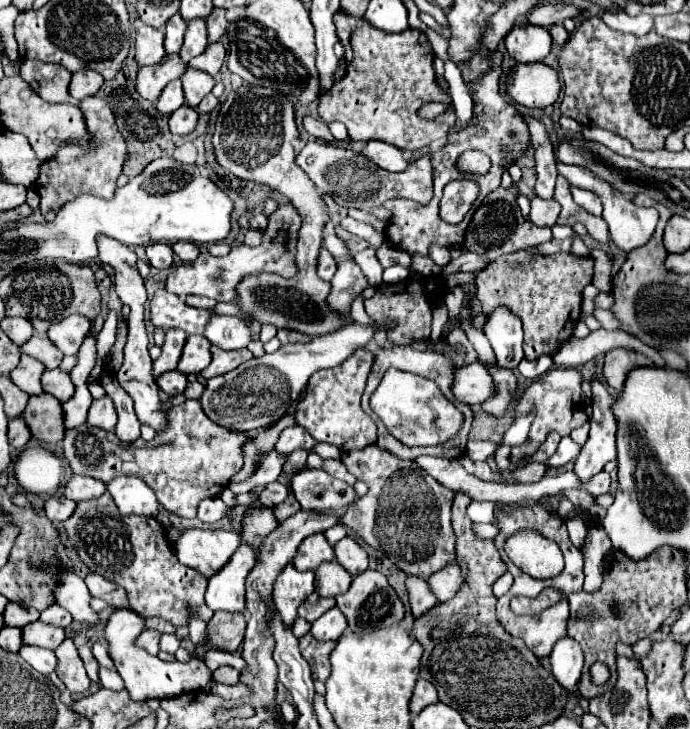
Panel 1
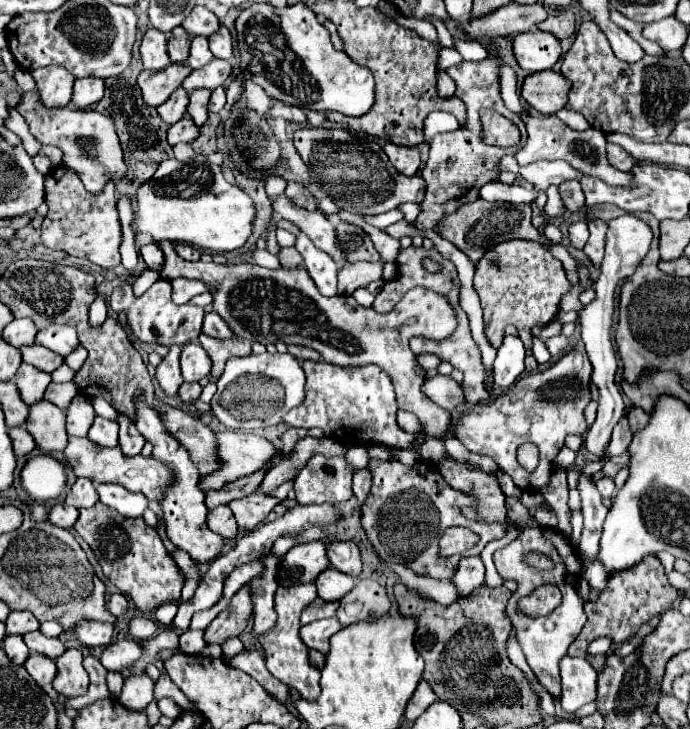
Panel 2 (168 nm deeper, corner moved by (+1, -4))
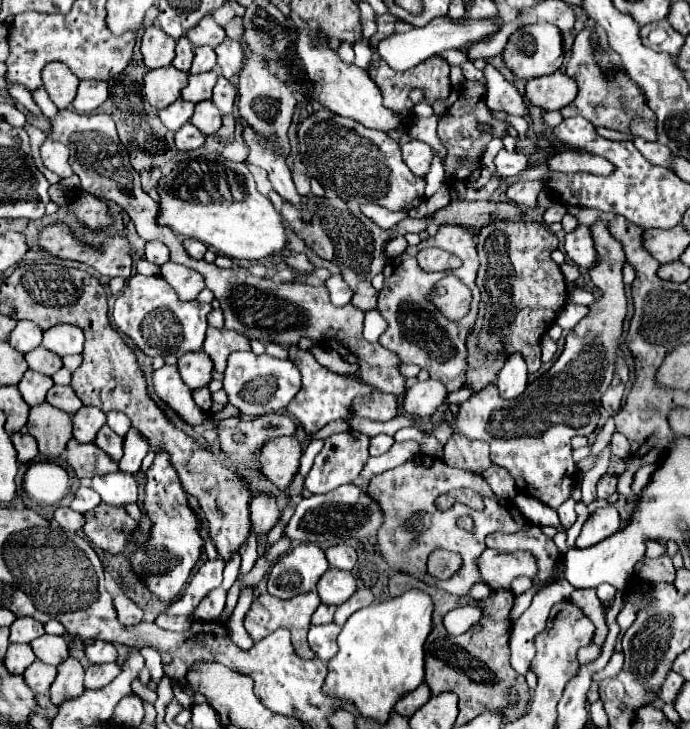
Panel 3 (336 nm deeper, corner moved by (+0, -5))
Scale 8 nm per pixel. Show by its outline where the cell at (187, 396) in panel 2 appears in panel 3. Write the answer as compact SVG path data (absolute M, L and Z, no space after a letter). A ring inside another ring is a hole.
M198 388L198 390L194 390L194 392L192 392L192 398L194 398L194 402L196 402L202 410L210 410L212 400L210 400L210 390L208 390L208 388Z

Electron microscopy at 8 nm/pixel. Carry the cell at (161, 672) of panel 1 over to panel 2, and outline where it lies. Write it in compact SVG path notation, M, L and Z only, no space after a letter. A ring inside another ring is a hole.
M131 675L123 683L123 691L119 695L119 703L131 711L143 711L149 701L153 701L155 683L143 675Z

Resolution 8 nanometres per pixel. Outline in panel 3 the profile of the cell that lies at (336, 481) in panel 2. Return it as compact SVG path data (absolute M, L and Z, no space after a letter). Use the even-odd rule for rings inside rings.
M354 430L346 434L334 434L324 442L324 448L314 458L314 466L304 478L304 488L310 494L326 494L336 490L342 484L354 484L358 480L360 470L366 464L366 458L368 458L368 436Z

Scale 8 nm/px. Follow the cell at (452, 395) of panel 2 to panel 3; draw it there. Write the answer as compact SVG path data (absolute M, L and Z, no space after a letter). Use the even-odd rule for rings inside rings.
M426 380L418 382L408 388L402 404L402 412L414 418L428 418L432 416L442 404L446 404L448 390L442 386L442 382Z

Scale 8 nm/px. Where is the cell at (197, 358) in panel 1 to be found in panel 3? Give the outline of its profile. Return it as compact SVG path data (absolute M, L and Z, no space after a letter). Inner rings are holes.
M204 350L182 354L178 360L178 370L190 390L202 388L212 380L212 362Z

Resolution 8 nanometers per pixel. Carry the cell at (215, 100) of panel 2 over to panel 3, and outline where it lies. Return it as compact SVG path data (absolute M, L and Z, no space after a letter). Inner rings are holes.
M220 76L220 78L218 78L218 84L214 86L212 102L216 104L216 108L218 108L222 114L232 114L232 110L234 110L234 100L236 100L236 88L234 88L224 76Z

